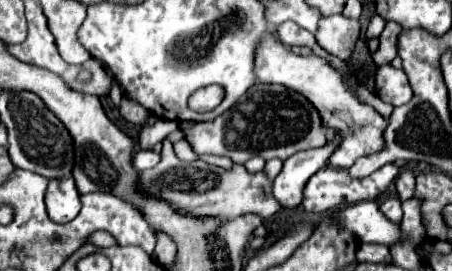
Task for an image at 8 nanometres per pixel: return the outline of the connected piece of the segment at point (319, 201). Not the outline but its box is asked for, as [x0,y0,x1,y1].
[302,163,398,213]

